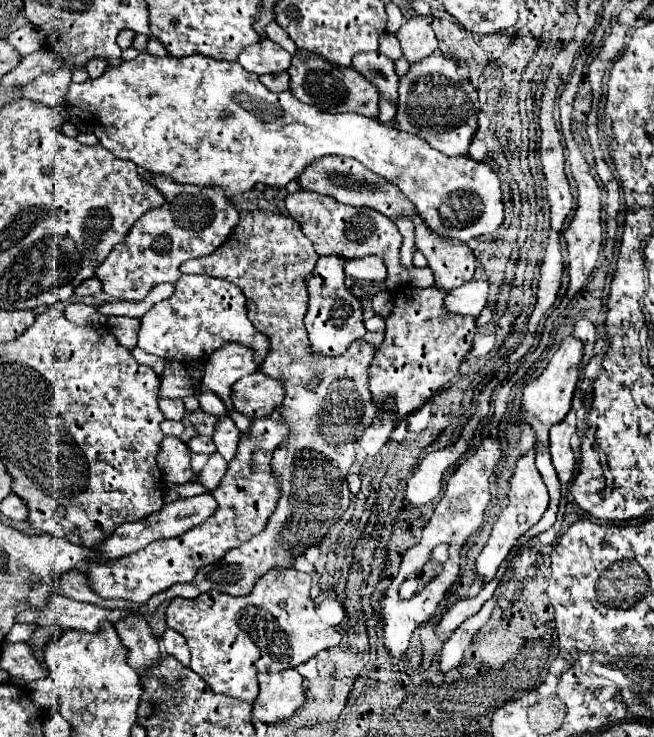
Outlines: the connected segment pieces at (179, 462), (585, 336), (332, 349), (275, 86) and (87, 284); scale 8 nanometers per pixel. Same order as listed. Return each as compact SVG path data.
M164 437L156 461L164 481L188 483L194 479L194 471L190 467L190 449L180 437Z
M582 319L574 325L574 337L578 337L582 343L586 343L588 351L594 347L594 341L596 341L596 327L588 321L588 319Z
M334 255L320 257L316 263L316 271L306 279L308 293L310 293L308 313L304 319L306 329L308 329L308 339L316 353L330 355L330 357L346 353L348 347L354 341L362 341L364 333L366 333L360 301L346 287L346 275L344 275L342 267L344 267L342 257L334 257Z
M282 71L282 73L272 73L272 75L262 75L260 81L264 87L268 87L270 91L274 93L280 93L280 91L286 91L288 89L288 73Z
M96 277L82 281L82 285L78 285L78 289L74 289L74 295L78 295L78 297L88 297L88 295L96 295L96 293L100 293L100 281Z

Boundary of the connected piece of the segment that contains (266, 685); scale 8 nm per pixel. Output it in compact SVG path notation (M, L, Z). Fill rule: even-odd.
M294 669L282 673L260 673L258 683L260 693L252 705L252 721L286 721L302 707L306 689L302 687L302 677Z

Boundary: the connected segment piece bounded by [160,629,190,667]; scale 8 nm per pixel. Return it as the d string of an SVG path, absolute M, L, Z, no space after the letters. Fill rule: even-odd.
M166 629L160 637L162 641L162 649L172 655L172 657L178 657L178 661L188 667L190 665L190 649L186 645L186 639L180 635L180 633L174 633L172 629Z

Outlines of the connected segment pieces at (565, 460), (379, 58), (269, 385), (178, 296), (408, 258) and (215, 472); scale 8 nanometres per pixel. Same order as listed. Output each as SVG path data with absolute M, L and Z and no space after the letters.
M574 405L568 417L550 429L550 455L552 455L552 463L558 473L560 483L570 481L574 477L576 455L572 451L570 439L576 433L576 411L578 409L580 405Z
M380 51L358 53L352 59L352 67L370 81L380 93L380 115L378 121L388 123L394 119L396 101L398 101L398 77L394 71L394 61Z
M260 371L242 377L232 390L234 409L254 419L272 415L284 397L282 381L266 377L266 373Z
M182 275L176 281L174 295L156 303L142 317L142 327L138 331L138 347L162 359L174 357L184 365L192 361L204 363L212 351L228 341L250 345L256 363L262 363L266 357L268 341L250 323L246 315L246 297L242 297L236 285L206 275Z
M402 215L396 221L396 227L400 229L402 237L404 237L404 245L400 251L402 257L402 265L404 267L412 267L412 251L414 251L414 221L410 215Z
M216 451L216 453L210 455L208 465L206 465L206 469L202 471L202 475L200 475L198 481L204 483L208 491L212 491L212 489L216 489L216 487L220 485L222 477L224 476L224 473L226 473L226 467L228 467L226 459Z

